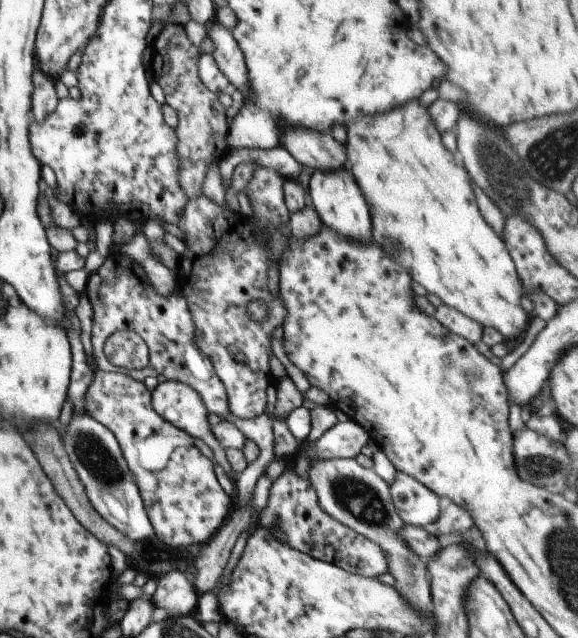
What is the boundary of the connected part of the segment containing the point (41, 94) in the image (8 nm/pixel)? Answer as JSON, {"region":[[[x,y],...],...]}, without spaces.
{"region":[[[34,68],[32,73],[32,83],[34,83],[34,91],[32,91],[32,111],[34,123],[44,123],[46,117],[50,113],[54,113],[54,109],[60,101],[56,95],[54,80],[48,77],[46,73],[42,73],[40,69]]]}

